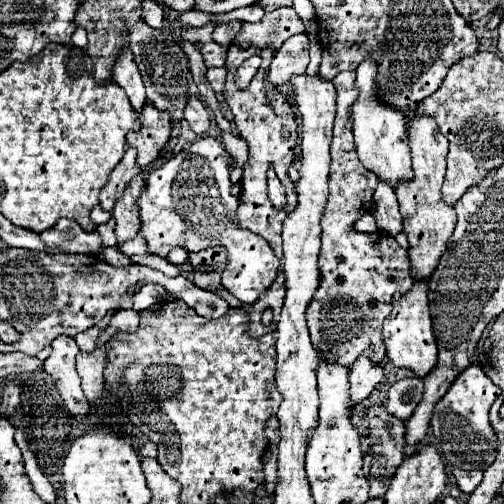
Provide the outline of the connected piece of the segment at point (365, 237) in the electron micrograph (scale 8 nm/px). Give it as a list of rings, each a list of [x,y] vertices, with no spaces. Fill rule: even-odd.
[[[340,72],[332,84],[338,92],[338,112],[336,112],[336,126],[334,126],[334,140],[332,140],[332,166],[330,166],[330,196],[326,204],[326,212],[322,216],[322,250],[320,250],[320,286],[314,292],[314,298],[306,310],[308,318],[308,330],[312,338],[314,350],[330,362],[338,362],[340,366],[352,366],[358,356],[370,358],[374,364],[382,364],[386,358],[386,348],[382,342],[382,322],[390,316],[392,312],[392,296],[396,292],[406,294],[410,292],[412,286],[412,274],[410,274],[410,260],[408,252],[394,240],[390,238],[390,248],[388,248],[388,236],[382,232],[372,234],[362,234],[354,230],[354,222],[370,210],[372,204],[372,194],[376,190],[378,178],[374,174],[366,172],[362,162],[356,156],[356,146],[354,146],[354,134],[352,134],[352,120],[350,120],[350,106],[358,98],[358,88],[354,86],[356,72]]]

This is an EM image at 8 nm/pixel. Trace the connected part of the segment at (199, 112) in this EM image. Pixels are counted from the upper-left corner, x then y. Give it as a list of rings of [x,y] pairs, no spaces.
[[[190,96],[190,102],[188,102],[188,106],[186,106],[186,122],[190,124],[190,128],[198,134],[198,136],[202,136],[202,134],[206,134],[206,130],[210,128],[210,112],[208,112],[208,108],[198,100],[198,98],[194,98],[194,96]]]

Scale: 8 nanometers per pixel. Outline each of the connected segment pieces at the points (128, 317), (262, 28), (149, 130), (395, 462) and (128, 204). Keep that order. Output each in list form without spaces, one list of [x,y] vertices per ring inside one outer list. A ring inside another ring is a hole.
[[[120,310],[120,312],[116,312],[110,318],[110,324],[106,326],[106,330],[100,334],[96,350],[102,348],[116,332],[134,332],[134,330],[138,330],[138,324],[140,324],[140,316],[138,316],[136,310]]]
[[[278,8],[278,10],[274,10],[272,14],[264,14],[264,18],[262,18],[260,22],[256,22],[256,24],[242,22],[242,30],[240,30],[240,34],[234,36],[234,44],[240,46],[240,48],[250,48],[250,46],[254,46],[254,48],[260,48],[260,50],[272,46],[272,50],[276,52],[290,36],[294,36],[294,34],[298,34],[298,32],[304,32],[304,24],[302,24],[302,20],[296,16],[294,8]]]
[[[146,104],[140,114],[140,124],[142,124],[140,132],[128,134],[126,144],[138,150],[136,164],[144,168],[158,158],[158,150],[162,150],[166,140],[170,140],[170,116]]]
[[[364,400],[354,408],[354,428],[358,430],[362,452],[364,452],[364,474],[370,480],[370,496],[374,498],[384,496],[396,468],[404,460],[402,450],[404,450],[406,426],[404,422],[398,422],[398,418],[390,418],[390,414],[386,414],[384,404],[380,406],[380,404],[372,404],[370,400]]]
[[[140,172],[132,178],[126,186],[126,192],[114,206],[114,220],[116,220],[116,238],[118,242],[126,238],[134,238],[138,234],[138,198],[146,188],[146,174]]]

